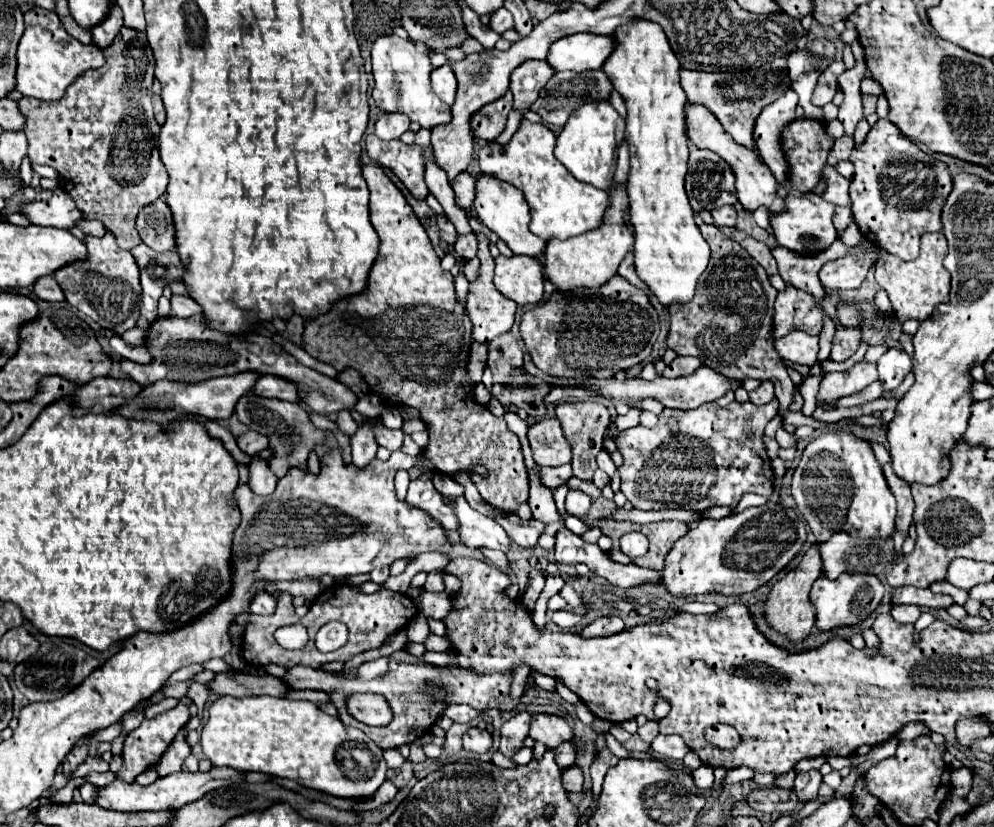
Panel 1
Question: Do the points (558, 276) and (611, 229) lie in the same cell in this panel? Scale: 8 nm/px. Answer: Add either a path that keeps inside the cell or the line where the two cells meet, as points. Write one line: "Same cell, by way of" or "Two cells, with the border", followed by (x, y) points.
Same cell, by way of (587, 261)

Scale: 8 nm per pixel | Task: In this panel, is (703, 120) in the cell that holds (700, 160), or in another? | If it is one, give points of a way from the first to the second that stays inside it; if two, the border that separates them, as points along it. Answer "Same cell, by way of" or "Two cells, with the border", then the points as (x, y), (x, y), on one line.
Two cells, with the border (691, 146), (717, 154), (718, 158), (723, 159), (723, 161), (729, 164), (730, 170), (733, 170), (734, 178), (736, 178)

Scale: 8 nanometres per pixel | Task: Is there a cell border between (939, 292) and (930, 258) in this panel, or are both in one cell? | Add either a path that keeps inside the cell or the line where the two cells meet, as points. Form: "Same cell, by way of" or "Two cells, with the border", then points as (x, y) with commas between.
Same cell, by way of (931, 276)

